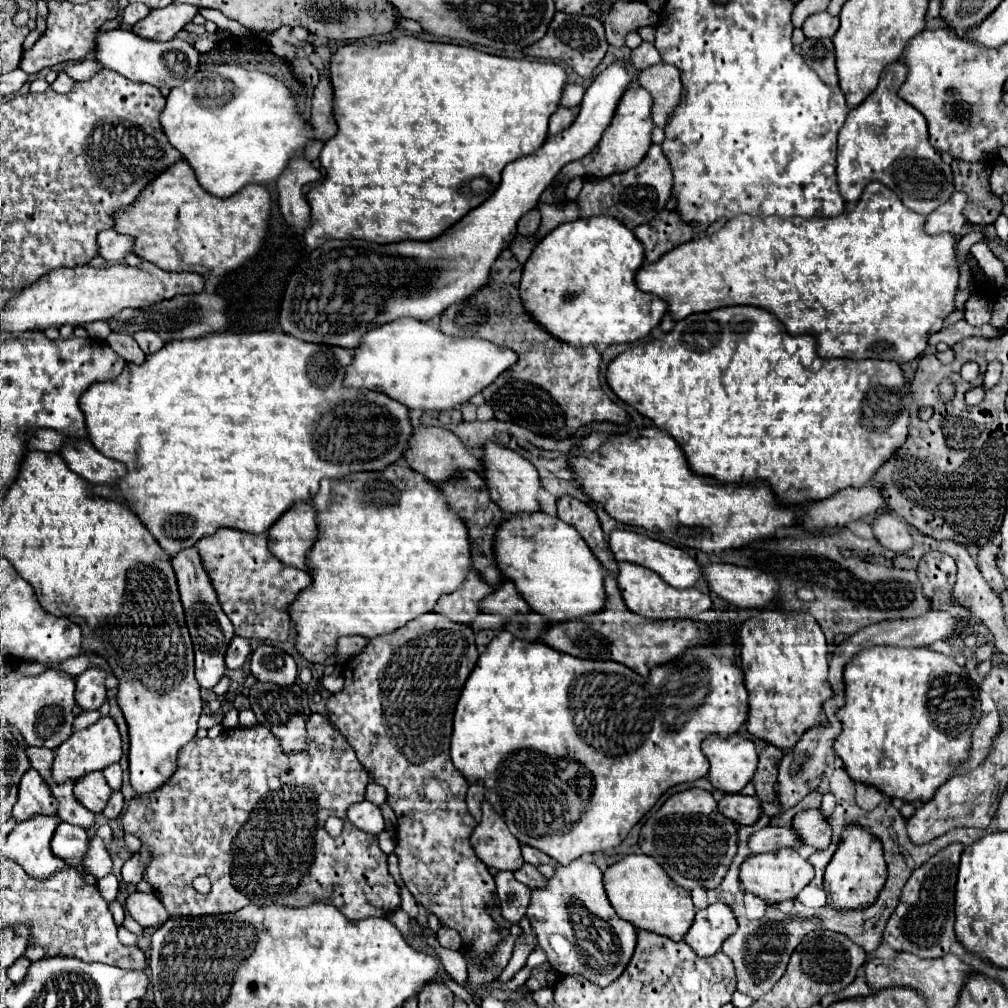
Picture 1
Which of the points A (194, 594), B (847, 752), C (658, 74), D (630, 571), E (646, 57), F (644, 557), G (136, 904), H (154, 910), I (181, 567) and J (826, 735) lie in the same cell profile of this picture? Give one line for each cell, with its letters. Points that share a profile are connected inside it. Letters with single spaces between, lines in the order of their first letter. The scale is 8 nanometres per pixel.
A I
B
C
D
E
F
G H
J

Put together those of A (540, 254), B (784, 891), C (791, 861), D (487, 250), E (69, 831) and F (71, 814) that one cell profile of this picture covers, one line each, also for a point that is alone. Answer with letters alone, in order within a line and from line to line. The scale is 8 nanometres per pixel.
A
B C
D
E
F

